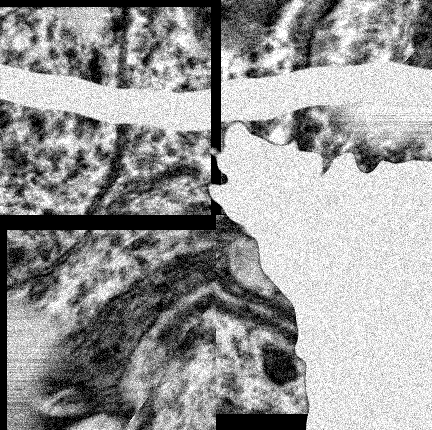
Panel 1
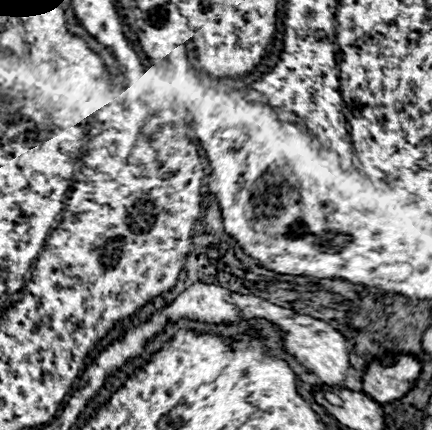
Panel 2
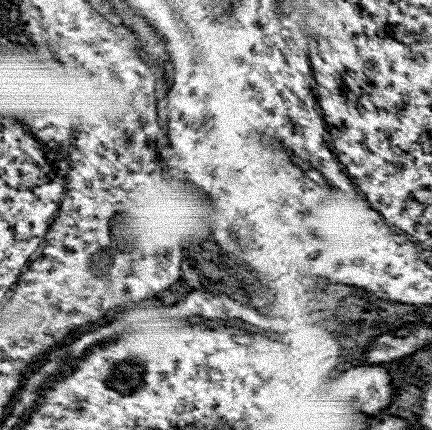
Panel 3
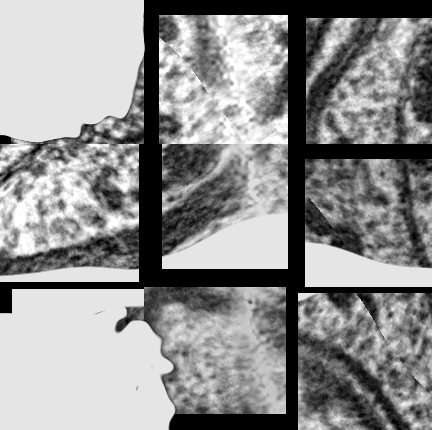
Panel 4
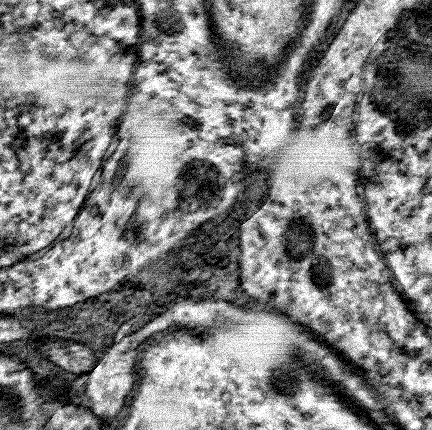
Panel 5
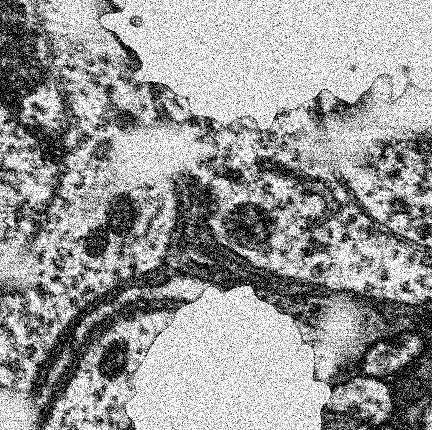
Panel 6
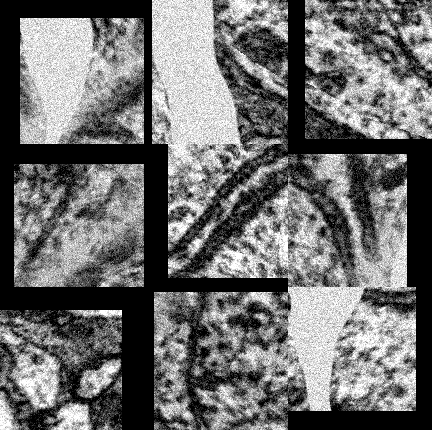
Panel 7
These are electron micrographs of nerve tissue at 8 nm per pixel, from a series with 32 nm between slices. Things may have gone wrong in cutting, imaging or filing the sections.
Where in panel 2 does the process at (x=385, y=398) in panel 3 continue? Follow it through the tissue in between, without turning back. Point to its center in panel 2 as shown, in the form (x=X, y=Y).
(x=365, y=416)

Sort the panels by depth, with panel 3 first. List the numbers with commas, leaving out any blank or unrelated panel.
3, 1, 6, 5, 4, 7, 2

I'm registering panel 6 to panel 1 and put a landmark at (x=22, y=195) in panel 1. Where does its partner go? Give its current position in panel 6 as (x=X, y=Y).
(x=421, y=180)

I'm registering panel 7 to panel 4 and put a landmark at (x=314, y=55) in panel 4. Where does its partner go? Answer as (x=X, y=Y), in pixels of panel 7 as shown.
(x=358, y=193)

